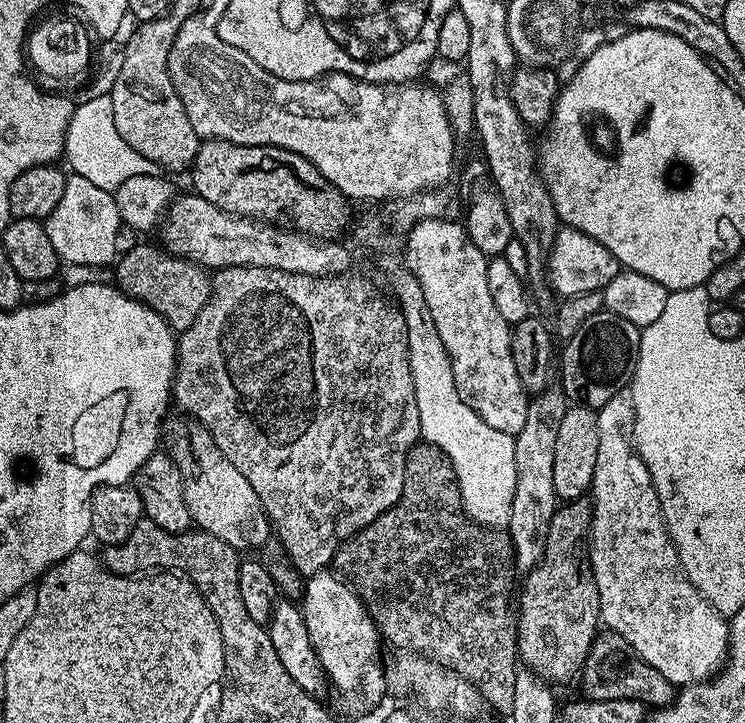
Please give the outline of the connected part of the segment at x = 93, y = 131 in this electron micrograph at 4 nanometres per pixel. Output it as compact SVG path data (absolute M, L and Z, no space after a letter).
M111 95L102 98L90 98L73 107L70 126L66 130L64 156L66 161L68 160L69 165L67 164L67 167L69 169L72 167L71 171L75 175L86 178L89 182L94 182L94 186L109 190L115 190L118 186L122 186L122 182L126 182L128 178L159 176L162 172L159 164L150 162L150 158L138 154L138 150L134 150L134 146L130 146L126 142L126 138L122 138L122 134L118 134L118 126L114 126L114 106L112 105Z

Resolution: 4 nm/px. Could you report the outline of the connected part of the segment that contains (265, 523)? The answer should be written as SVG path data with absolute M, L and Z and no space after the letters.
M187 423L167 425L166 451L182 474L182 488L193 525L199 531L214 534L214 538L222 538L222 542L237 550L262 547L268 539L273 539L274 529L258 494L254 494L254 486L250 486L246 474L218 450L214 438L201 424Z

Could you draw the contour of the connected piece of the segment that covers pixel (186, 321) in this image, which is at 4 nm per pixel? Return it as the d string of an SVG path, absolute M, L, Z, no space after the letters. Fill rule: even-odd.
M138 242L134 250L123 253L114 268L115 283L131 300L142 302L163 316L177 333L185 332L194 318L202 314L202 308L212 297L212 276L192 260L176 256L159 243L156 244Z

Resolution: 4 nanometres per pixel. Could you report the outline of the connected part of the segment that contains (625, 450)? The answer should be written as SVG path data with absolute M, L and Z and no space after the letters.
M631 387L623 388L610 402L596 412L598 418L598 462L594 462L594 478L590 489L592 501L592 535L590 562L594 582L598 582L600 619L603 627L617 632L649 664L671 684L700 684L710 680L728 658L729 621L690 582L668 533L668 527L642 458L636 452L634 440L634 398Z

